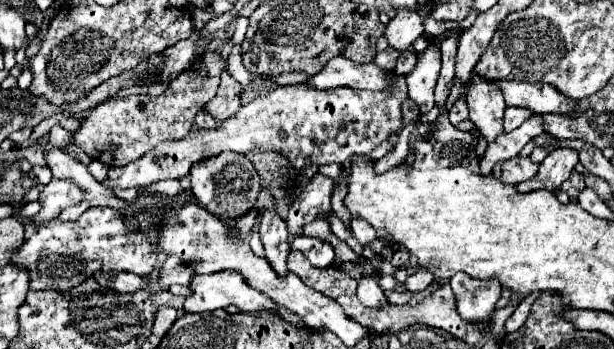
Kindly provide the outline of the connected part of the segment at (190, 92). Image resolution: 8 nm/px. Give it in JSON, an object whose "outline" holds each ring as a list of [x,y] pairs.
{"outline":[[[206,52],[186,72],[182,72],[160,96],[138,94],[138,96],[126,96],[128,100],[124,100],[124,102],[122,102],[122,98],[112,98],[112,100],[98,104],[92,110],[92,114],[82,122],[80,130],[74,134],[76,146],[80,146],[80,150],[84,150],[90,158],[104,162],[106,166],[126,166],[128,162],[132,162],[132,160],[144,156],[148,150],[152,150],[158,142],[184,138],[192,128],[194,114],[198,112],[198,108],[202,108],[210,98],[215,96],[224,66],[226,66],[226,62],[222,60],[222,56],[218,52]]]}

